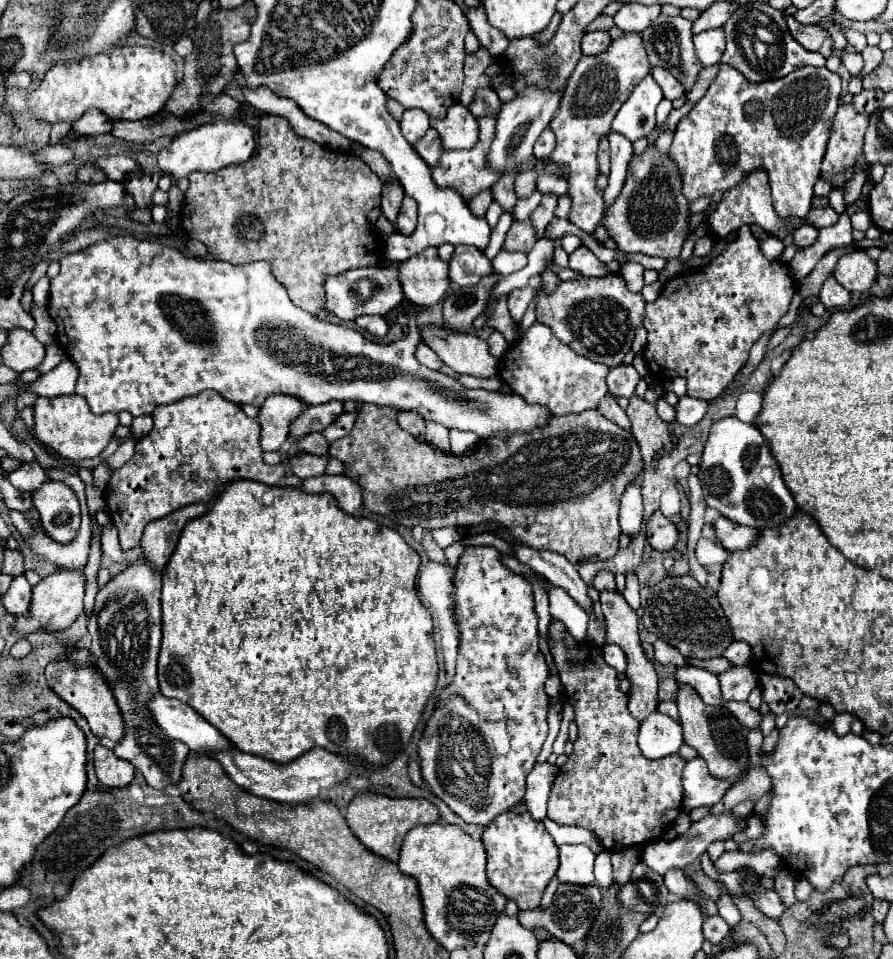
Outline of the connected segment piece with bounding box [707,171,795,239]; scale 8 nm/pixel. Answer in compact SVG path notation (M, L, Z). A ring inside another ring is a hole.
M753 171L735 189L727 191L727 199L723 199L721 205L715 207L715 215L709 215L709 219L707 219L709 233L717 239L725 239L729 233L737 231L741 225L751 225L751 223L763 227L771 237L777 237L777 239L783 239L785 235L791 235L793 229L795 229L787 219L783 219L775 213L765 171Z

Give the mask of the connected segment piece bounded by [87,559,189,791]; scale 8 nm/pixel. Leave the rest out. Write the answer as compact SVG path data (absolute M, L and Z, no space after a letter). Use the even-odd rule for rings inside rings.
M139 559L131 563L127 569L123 569L119 575L111 577L111 581L99 589L95 597L95 609L89 617L87 629L91 633L91 657L97 661L97 667L103 671L103 675L109 679L109 687L117 699L117 705L123 713L125 721L125 737L117 747L113 749L117 757L129 761L135 765L137 771L143 773L145 781L153 787L163 791L167 785L175 785L183 777L183 765L185 757L189 755L189 747L181 741L173 741L171 737L161 731L155 721L151 719L151 713L145 709L145 703L149 697L159 693L159 683L157 683L157 655L159 655L159 643L161 643L161 571L151 567L149 561ZM129 603L141 603L143 609L127 609Z

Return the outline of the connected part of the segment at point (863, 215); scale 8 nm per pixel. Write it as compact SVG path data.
M867 211L853 213L851 215L851 223L853 223L853 229L861 229L861 231L867 231L873 225L873 221L871 221L871 217L869 217Z

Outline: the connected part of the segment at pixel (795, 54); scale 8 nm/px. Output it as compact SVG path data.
M749 3L749 5L741 5L733 17L729 17L729 21L725 23L725 35L727 35L727 47L725 53L721 57L721 61L713 67L707 67L699 73L699 79L693 87L693 91L687 95L687 101L697 103L707 87L713 83L713 79L719 73L719 65L729 65L733 69L737 69L739 73L745 75L747 81L751 83L763 83L763 81L771 81L771 79L781 79L785 75L789 75L795 69L801 67L823 67L825 65L825 57L821 57L819 53L807 51L803 49L789 33L787 23L785 23L785 15L773 7L769 7L767 3Z

